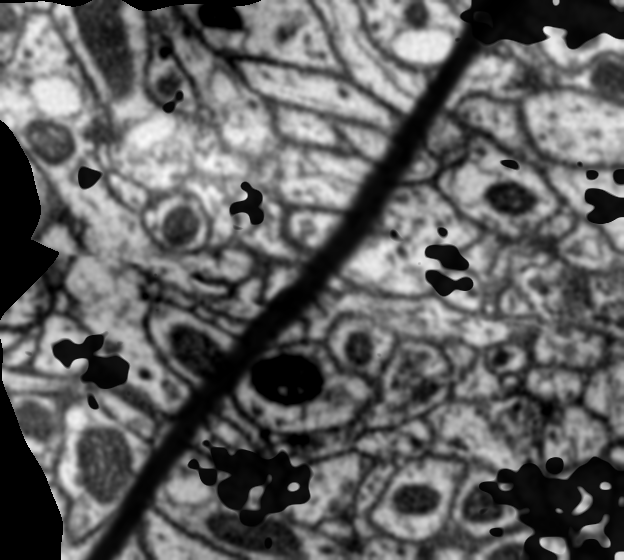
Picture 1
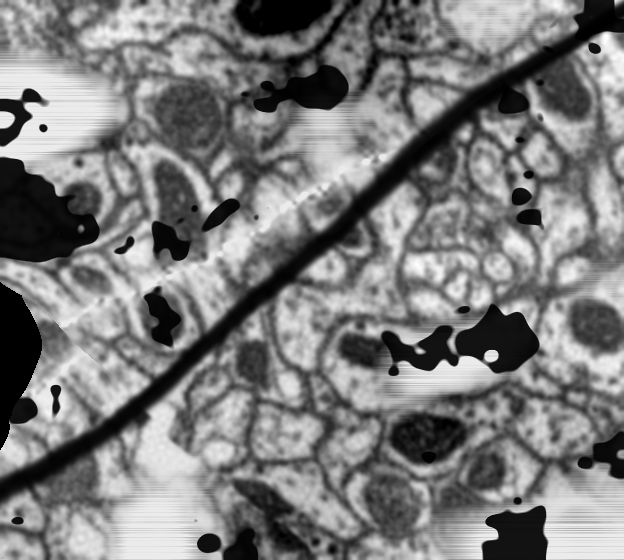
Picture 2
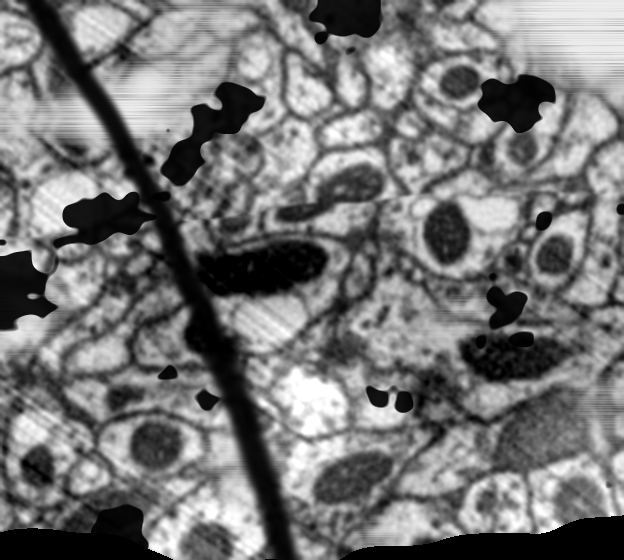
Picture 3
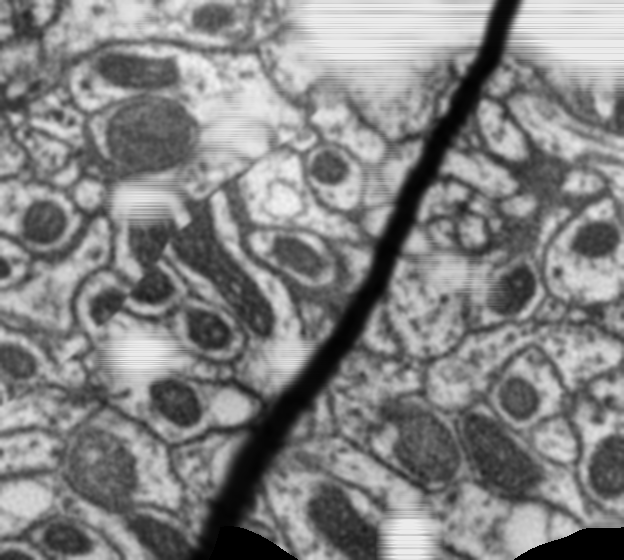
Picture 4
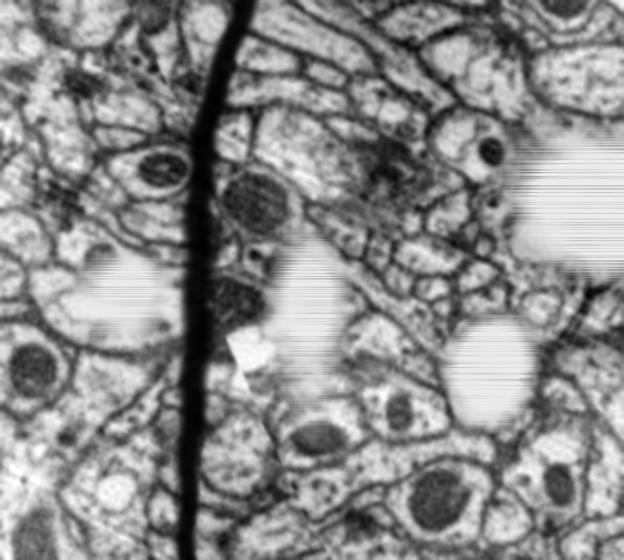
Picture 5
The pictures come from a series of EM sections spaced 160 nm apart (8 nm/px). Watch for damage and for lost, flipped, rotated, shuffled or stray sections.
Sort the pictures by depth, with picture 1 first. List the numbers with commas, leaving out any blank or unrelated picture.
1, 5, 3, 2, 4

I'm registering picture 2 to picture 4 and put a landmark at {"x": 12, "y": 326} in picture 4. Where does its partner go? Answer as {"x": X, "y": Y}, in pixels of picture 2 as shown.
{"x": 16, "y": 276}

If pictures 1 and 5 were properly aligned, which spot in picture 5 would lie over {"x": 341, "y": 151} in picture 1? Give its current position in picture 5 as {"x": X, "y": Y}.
{"x": 248, "y": 60}

